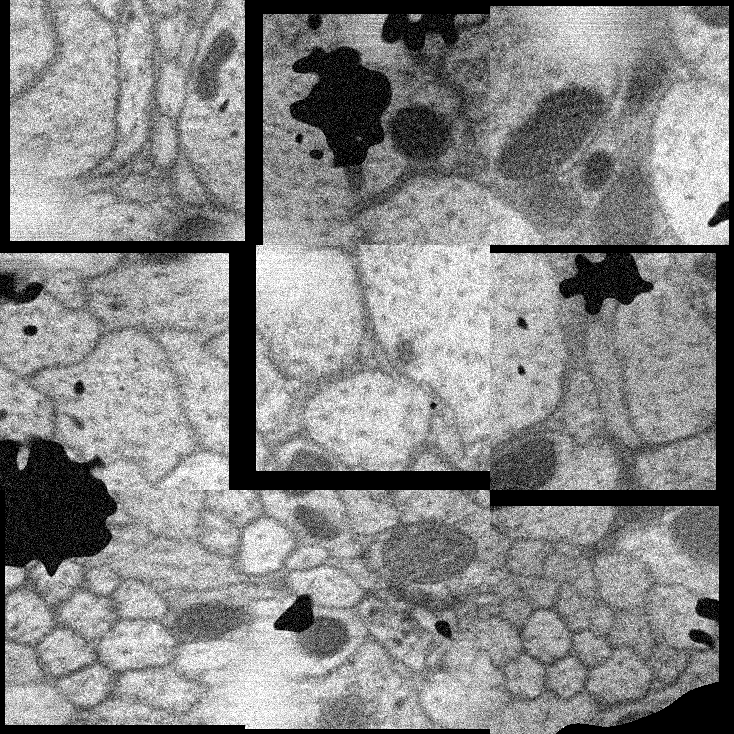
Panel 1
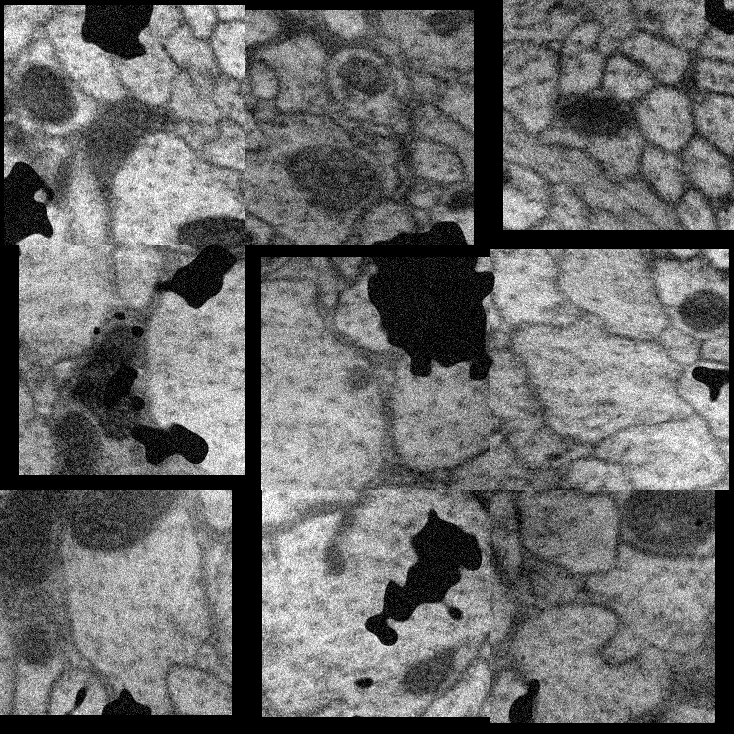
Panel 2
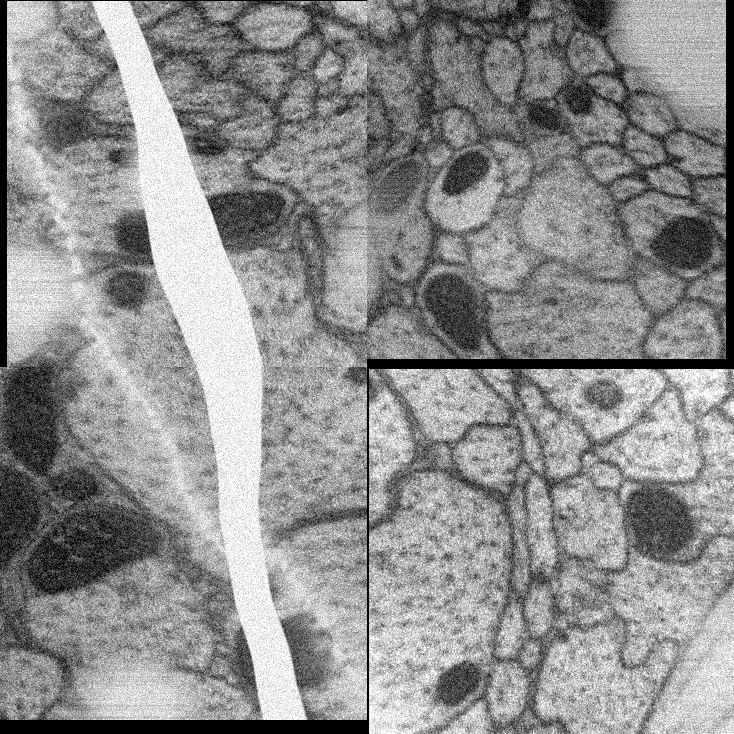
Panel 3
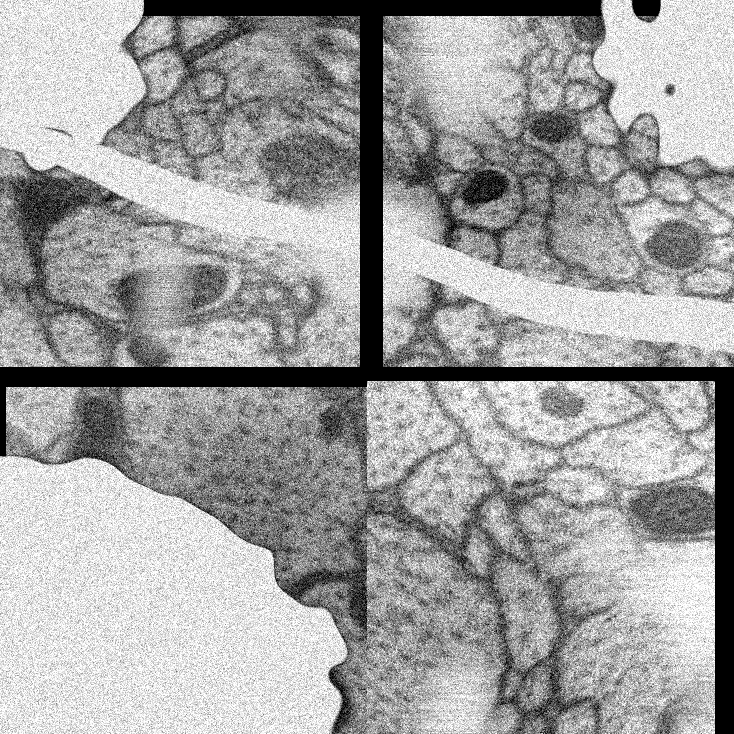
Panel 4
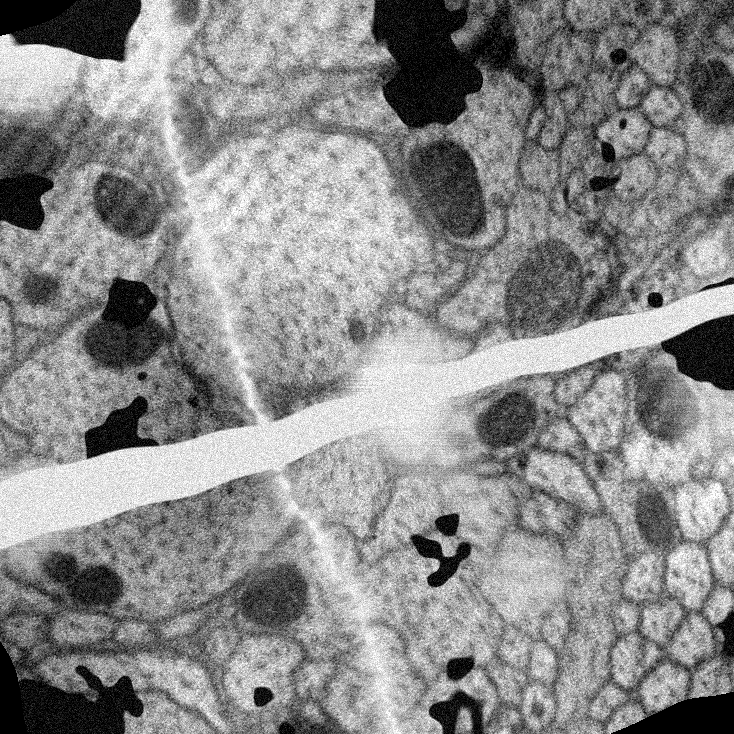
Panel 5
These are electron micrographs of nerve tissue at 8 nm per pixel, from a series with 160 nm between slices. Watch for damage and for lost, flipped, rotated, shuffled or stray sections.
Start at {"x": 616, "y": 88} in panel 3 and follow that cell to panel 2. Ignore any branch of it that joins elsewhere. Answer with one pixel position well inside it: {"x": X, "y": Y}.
{"x": 622, "y": 76}

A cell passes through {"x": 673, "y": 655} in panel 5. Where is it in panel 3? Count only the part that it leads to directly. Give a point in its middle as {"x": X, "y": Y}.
{"x": 652, "y": 114}

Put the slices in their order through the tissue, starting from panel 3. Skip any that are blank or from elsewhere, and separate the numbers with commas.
3, 4, 2, 1, 5

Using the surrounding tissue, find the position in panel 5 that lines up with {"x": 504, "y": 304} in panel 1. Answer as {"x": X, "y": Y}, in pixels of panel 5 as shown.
{"x": 254, "y": 182}

